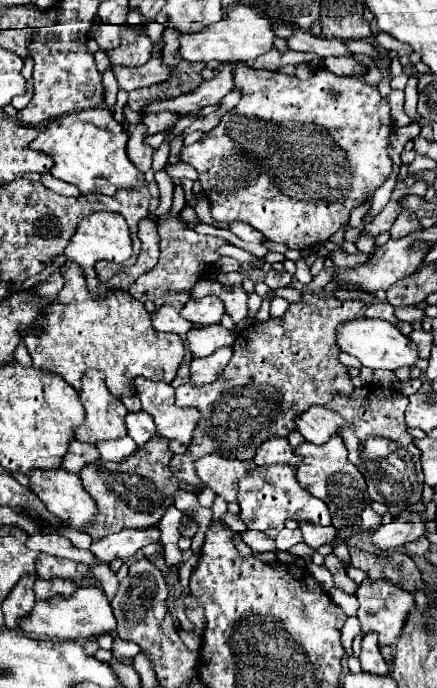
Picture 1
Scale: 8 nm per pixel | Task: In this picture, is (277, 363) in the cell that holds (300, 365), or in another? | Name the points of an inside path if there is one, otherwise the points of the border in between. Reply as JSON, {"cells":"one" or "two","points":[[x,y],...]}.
{"cells":"one","points":[[288,365]]}

